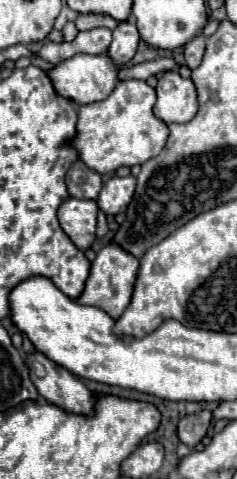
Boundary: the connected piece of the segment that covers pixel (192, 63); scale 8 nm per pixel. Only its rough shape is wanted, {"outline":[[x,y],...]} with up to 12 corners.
{"outline":[[195,35],[185,45],[185,63],[189,69],[201,65],[205,37]]}

